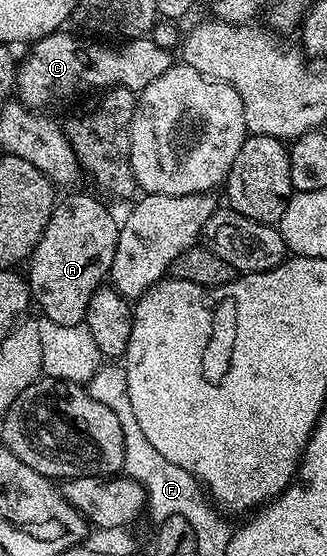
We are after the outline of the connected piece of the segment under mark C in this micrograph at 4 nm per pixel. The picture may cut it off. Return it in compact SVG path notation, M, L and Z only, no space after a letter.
M56 32L39 39L38 42L30 43L27 59L18 63L18 81L17 98L24 106L38 110L46 111L46 106L55 106L58 102L63 102L66 98L71 98L75 90L84 86L87 90L96 90L102 92L113 86L124 86L136 92L143 90L157 76L165 76L165 72L173 65L171 54L159 42L154 42L154 37L144 36L141 38L130 39L120 50L114 50L111 46L102 46L102 41L91 40L95 42L86 42L83 38L78 38L75 34L63 34L67 32Z

